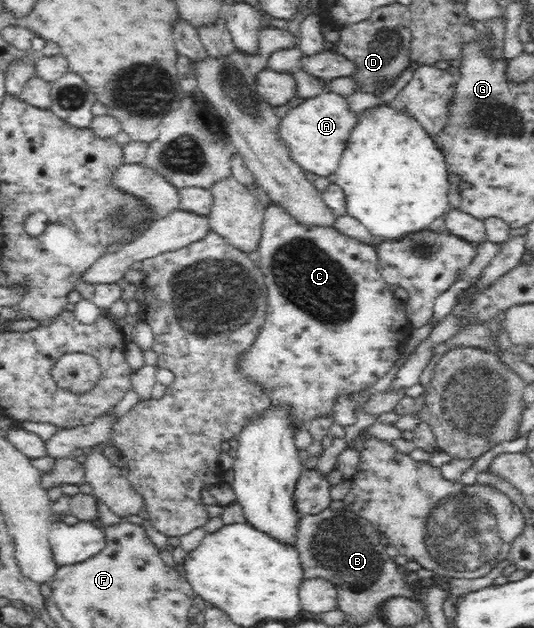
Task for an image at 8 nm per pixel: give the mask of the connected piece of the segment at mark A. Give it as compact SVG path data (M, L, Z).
M326 89L320 96L304 99L280 118L278 130L294 164L304 172L327 177L338 168L349 132L357 123L358 115L350 109L346 97Z

